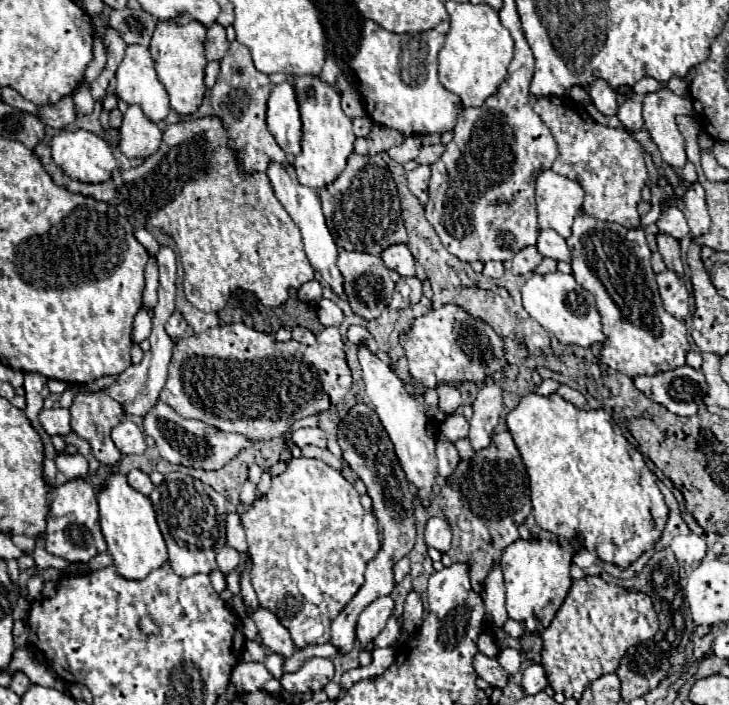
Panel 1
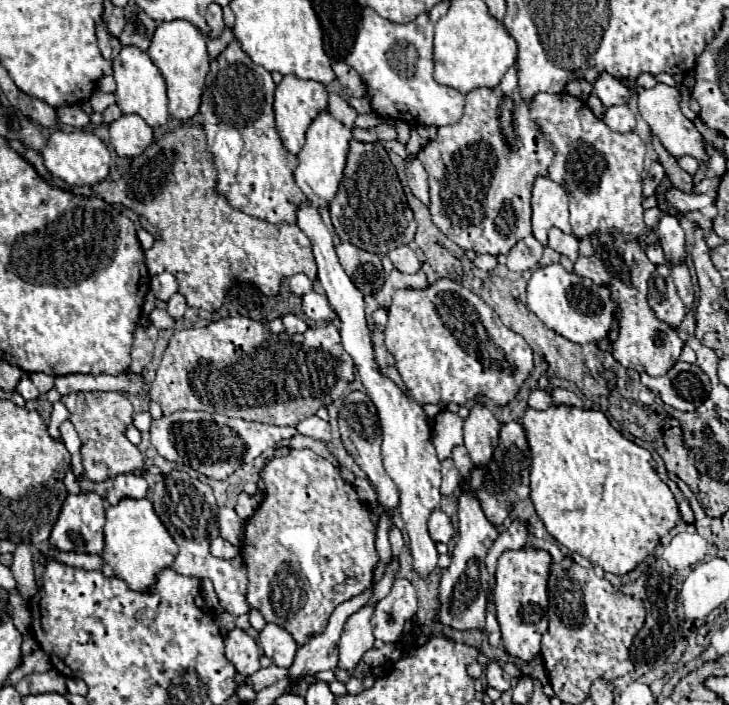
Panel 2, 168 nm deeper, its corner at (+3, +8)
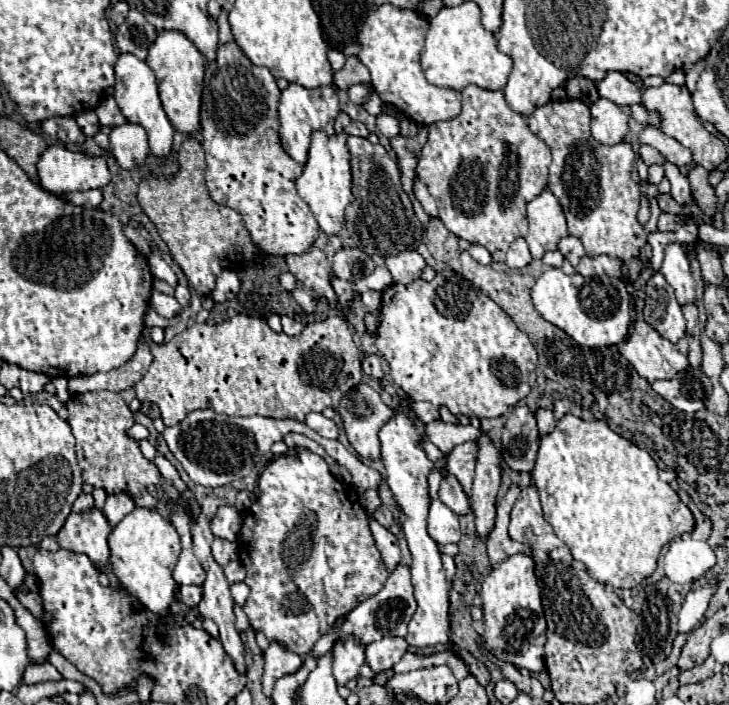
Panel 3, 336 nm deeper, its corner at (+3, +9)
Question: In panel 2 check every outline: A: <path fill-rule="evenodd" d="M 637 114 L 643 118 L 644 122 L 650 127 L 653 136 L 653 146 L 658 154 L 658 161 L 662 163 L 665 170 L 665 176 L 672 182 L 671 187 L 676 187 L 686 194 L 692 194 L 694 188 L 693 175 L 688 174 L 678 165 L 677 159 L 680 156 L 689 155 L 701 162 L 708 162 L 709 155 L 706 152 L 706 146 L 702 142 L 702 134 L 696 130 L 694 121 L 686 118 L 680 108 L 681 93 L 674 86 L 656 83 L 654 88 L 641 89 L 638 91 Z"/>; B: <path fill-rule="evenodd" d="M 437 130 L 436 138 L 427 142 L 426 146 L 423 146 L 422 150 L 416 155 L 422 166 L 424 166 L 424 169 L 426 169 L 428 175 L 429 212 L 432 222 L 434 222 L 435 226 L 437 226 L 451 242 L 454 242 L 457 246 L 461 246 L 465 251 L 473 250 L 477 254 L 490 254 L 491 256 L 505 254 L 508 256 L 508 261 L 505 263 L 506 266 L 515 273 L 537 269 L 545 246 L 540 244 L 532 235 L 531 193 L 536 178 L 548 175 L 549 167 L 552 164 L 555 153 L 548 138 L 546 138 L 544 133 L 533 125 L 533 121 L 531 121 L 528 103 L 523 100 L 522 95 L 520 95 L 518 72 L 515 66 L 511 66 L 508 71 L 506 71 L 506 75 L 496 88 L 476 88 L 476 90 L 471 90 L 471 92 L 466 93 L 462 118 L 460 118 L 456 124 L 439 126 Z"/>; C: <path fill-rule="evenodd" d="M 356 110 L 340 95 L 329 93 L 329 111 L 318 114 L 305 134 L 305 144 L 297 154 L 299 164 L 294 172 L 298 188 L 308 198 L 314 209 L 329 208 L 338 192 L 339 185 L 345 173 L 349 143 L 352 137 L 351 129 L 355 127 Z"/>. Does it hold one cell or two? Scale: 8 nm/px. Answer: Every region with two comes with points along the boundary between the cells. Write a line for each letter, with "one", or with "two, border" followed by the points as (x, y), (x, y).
A: two, border (653, 137), (655, 136), (661, 145), (677, 158)
B: two, border (531, 235), (520, 239), (507, 254)
C: two, border (328, 113), (331, 113), (350, 129)

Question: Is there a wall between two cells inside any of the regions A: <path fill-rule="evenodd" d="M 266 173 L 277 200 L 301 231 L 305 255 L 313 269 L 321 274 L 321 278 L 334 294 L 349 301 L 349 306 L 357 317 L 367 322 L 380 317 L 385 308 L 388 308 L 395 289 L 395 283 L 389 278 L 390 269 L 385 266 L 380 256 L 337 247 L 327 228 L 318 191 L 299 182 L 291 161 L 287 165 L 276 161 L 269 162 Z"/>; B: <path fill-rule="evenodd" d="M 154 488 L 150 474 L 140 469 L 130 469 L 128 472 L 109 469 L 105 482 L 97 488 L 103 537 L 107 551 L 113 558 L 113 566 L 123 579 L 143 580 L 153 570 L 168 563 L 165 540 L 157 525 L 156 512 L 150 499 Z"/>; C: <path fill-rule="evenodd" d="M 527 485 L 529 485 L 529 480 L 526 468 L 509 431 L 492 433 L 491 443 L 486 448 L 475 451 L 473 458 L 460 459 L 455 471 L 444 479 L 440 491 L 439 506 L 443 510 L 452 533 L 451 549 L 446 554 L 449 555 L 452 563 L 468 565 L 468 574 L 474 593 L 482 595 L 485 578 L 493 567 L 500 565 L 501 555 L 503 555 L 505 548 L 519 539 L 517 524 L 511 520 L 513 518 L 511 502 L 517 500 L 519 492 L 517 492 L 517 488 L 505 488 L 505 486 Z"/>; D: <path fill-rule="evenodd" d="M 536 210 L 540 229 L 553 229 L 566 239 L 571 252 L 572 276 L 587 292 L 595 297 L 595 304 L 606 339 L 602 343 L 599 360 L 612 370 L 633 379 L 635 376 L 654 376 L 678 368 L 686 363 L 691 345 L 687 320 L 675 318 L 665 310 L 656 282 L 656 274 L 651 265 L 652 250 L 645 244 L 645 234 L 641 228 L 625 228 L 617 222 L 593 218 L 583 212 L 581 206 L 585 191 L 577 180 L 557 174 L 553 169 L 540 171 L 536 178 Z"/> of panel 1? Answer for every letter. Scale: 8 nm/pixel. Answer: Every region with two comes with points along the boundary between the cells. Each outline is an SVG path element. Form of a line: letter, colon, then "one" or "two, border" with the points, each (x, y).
A: two, border (339, 248), (335, 264), (342, 277), (342, 288), (346, 297)
B: two, border (127, 472), (128, 483), (138, 491), (149, 496)
C: one
D: two, border (581, 208), (573, 218), (571, 230), (566, 239)

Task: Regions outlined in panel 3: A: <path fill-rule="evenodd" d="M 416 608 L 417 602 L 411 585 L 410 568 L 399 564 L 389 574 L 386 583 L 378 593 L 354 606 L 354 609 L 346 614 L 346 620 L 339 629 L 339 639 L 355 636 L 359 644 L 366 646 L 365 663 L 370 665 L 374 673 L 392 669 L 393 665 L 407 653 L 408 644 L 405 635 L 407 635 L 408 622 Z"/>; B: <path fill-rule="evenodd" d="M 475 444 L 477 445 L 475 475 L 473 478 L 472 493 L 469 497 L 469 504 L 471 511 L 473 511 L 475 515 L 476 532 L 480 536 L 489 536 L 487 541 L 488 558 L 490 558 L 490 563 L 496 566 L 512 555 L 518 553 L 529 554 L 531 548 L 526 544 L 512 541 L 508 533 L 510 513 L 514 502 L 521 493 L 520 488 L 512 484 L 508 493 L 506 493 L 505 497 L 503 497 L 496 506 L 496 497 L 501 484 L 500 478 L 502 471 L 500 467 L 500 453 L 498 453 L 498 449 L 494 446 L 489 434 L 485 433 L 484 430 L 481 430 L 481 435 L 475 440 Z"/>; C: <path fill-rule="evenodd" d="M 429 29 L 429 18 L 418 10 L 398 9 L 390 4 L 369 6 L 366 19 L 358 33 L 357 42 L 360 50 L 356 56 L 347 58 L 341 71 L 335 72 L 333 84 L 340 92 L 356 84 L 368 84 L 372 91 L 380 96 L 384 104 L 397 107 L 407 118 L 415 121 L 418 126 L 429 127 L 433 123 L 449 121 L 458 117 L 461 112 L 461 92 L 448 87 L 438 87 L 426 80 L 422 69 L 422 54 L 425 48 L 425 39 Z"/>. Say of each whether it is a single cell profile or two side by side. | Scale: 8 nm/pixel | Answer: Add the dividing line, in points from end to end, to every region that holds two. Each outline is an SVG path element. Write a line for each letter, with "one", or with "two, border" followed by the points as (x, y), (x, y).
A: two, border (404, 637), (387, 635), (379, 640), (370, 642), (367, 646)
B: two, border (497, 506), (495, 521), (489, 535)
C: two, border (356, 56), (367, 69), (370, 75), (370, 84)

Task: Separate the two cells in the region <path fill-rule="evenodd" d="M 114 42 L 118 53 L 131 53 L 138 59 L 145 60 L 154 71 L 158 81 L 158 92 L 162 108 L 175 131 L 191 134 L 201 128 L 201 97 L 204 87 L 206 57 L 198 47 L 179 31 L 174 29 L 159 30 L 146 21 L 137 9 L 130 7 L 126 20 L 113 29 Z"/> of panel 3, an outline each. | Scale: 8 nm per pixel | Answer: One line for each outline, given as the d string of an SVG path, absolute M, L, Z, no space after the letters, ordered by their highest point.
M130 7L126 20L113 29L114 42L118 53L131 53L145 60L158 31L137 9Z
M164 29L158 31L145 61L156 75L162 108L175 131L191 134L199 130L201 128L201 97L207 66L206 57L202 56L198 47L184 33L174 29Z

